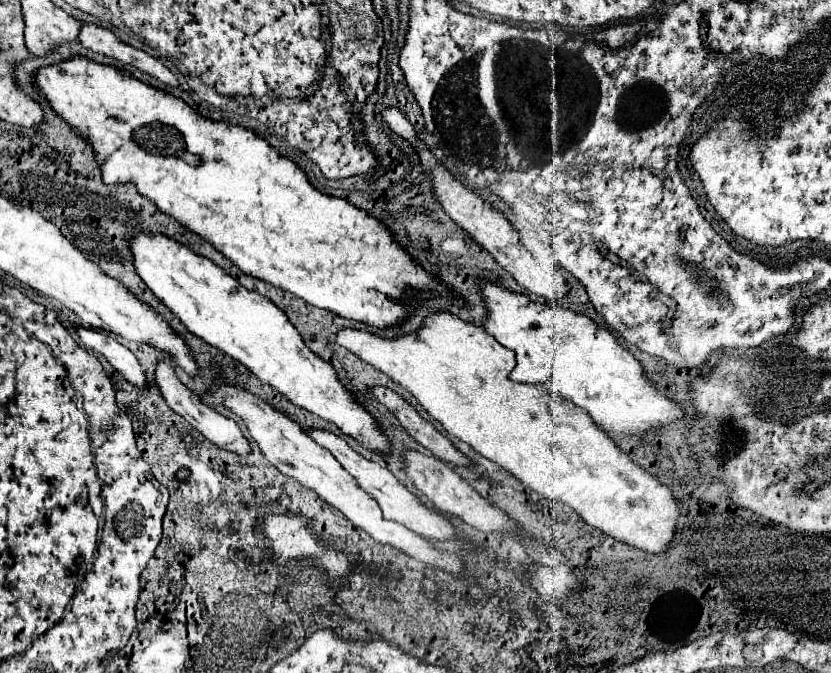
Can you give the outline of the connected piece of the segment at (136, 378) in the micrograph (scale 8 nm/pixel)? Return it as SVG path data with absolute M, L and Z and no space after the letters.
M77 326L77 336L81 338L83 346L91 352L97 352L101 356L107 358L107 362L125 378L129 380L131 384L135 386L145 386L147 380L145 380L145 372L139 364L139 360L135 358L135 354L123 346L121 342L117 342L115 338L103 334L103 332L97 332L93 328L85 328L85 326Z

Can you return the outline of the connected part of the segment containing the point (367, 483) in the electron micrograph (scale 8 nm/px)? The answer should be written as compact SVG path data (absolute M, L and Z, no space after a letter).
M309 428L309 430L305 430L305 432L307 432L319 446L327 448L327 450L341 462L341 466L355 478L355 482L357 482L367 494L371 494L371 496L377 500L377 504L381 506L383 516L385 516L387 520L401 522L403 526L411 528L413 532L417 532L419 536L429 538L429 540L431 540L431 538L447 540L447 538L455 538L455 536L457 536L455 528L443 518L443 514L437 514L435 510L429 510L427 506L423 506L423 504L419 502L419 498L417 498L415 494L411 494L387 468L381 468L379 464L369 462L369 460L363 458L361 454L357 454L341 436L329 432L329 430L321 430L321 428Z

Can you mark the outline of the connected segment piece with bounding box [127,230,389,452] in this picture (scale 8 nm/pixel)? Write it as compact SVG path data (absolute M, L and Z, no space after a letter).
M143 230L135 234L135 238L129 238L127 244L135 258L139 278L191 334L235 358L261 382L273 386L293 404L327 422L333 422L345 434L357 438L363 446L375 452L389 452L389 442L377 428L373 416L355 404L353 396L337 380L331 364L323 362L303 344L303 338L287 320L285 312L271 300L243 288L209 258L195 254L185 244L179 244L163 234L147 234Z

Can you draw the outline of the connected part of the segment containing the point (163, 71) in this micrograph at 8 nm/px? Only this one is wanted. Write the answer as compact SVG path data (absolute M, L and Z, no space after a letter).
M83 22L81 26L83 26L83 30L79 32L79 42L85 48L91 48L91 50L95 50L99 54L105 54L105 56L111 56L111 58L115 58L123 64L135 66L135 68L159 78L161 82L165 82L169 86L177 86L177 78L157 58L153 58L153 56L145 54L143 50L137 50L137 48L121 42L107 28L101 28L97 24L87 24L87 22Z

